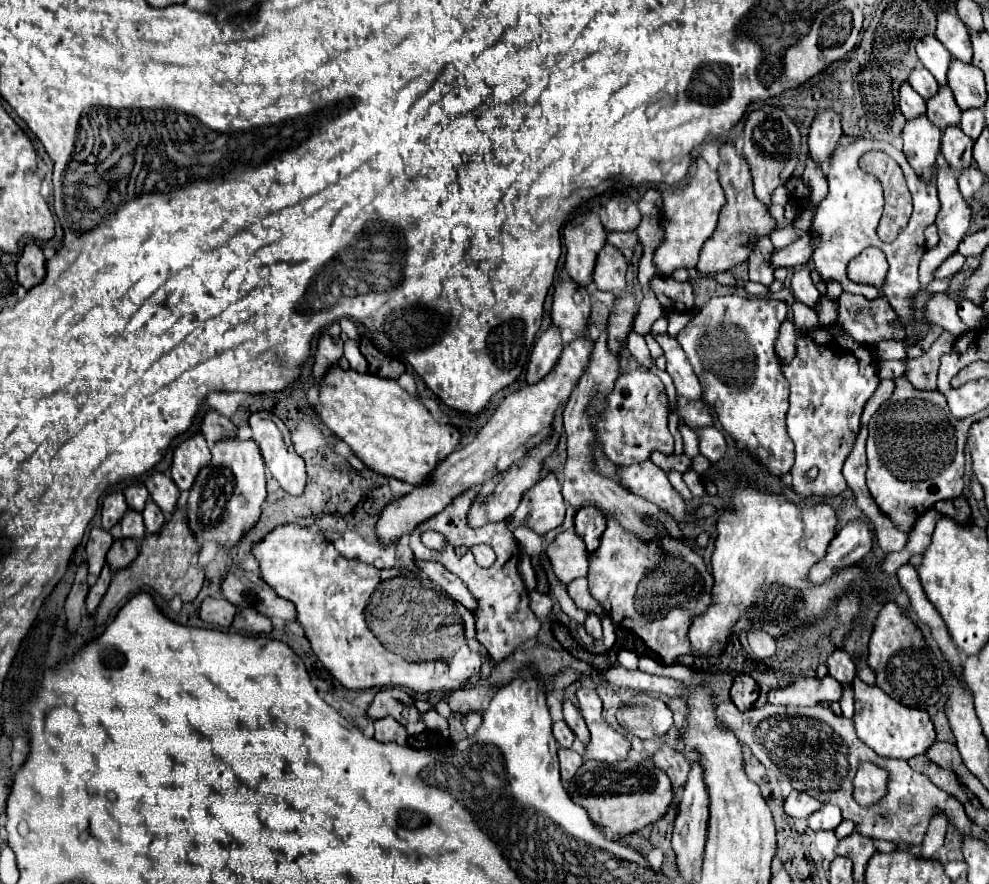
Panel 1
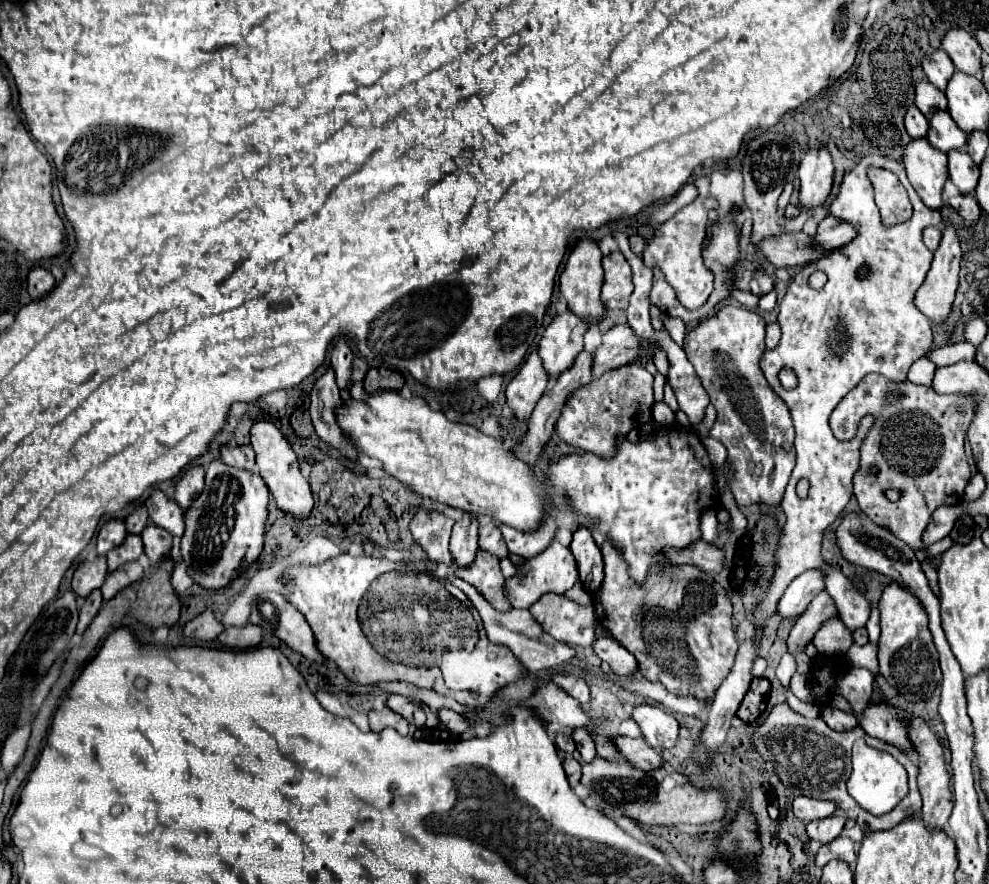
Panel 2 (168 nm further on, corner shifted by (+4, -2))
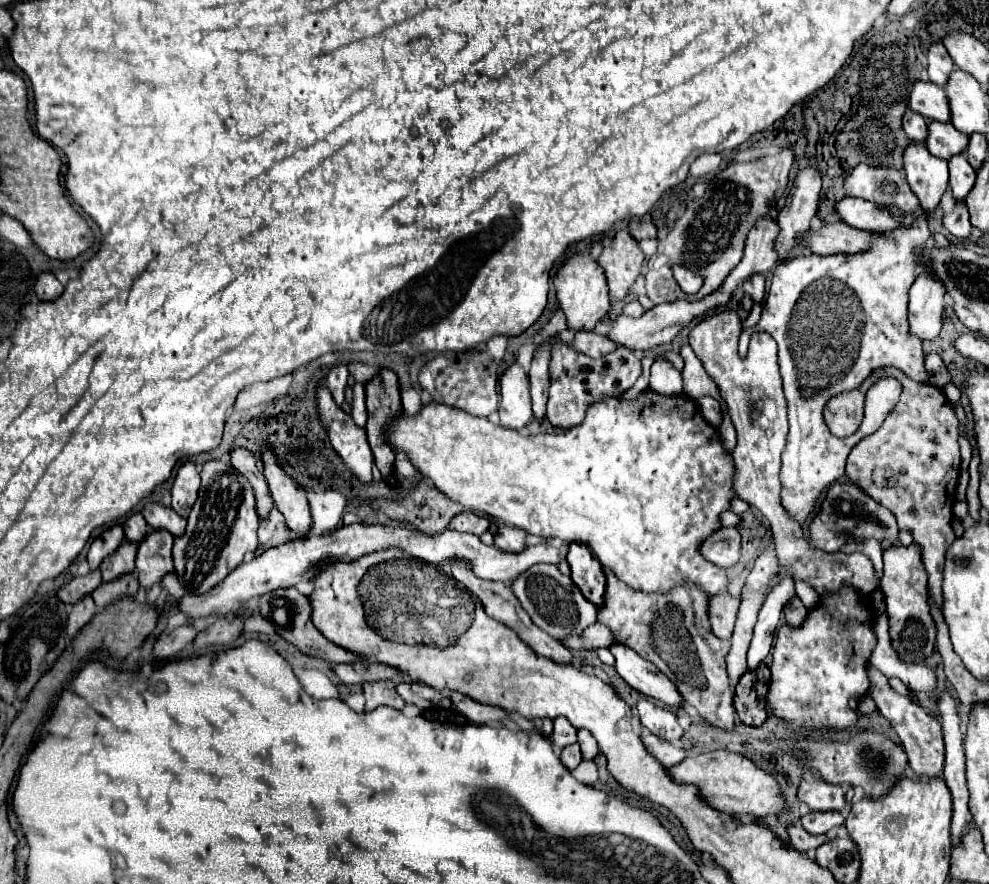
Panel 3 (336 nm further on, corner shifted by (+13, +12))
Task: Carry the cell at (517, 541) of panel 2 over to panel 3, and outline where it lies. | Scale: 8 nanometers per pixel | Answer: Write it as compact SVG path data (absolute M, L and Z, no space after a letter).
M499 527L497 537L495 537L495 547L505 553L521 553L525 549L525 537L521 529L515 527Z

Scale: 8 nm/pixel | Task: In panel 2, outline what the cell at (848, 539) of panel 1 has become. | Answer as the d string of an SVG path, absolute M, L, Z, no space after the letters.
M808 569L802 575L798 575L788 589L784 591L780 603L778 603L778 611L782 615L782 619L786 617L798 617L808 603L826 587L826 577L824 571L820 569Z

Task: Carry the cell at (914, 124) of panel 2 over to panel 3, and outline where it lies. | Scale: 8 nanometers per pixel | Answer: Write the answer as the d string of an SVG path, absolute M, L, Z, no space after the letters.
M907 109L905 117L903 117L903 129L907 133L907 137L915 143L923 143L927 139L927 123L925 117L917 115L915 111Z

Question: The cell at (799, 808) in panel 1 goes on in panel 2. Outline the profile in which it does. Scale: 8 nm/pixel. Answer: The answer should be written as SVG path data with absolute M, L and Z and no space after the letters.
M796 797L792 803L792 813L804 821L810 823L814 819L824 819L836 813L836 805L832 803L824 803L818 799L808 799L808 797Z

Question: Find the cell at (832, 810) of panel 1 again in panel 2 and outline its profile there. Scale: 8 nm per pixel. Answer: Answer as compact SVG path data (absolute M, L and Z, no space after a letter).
M836 813L832 817L826 817L826 819L816 819L816 821L810 821L806 825L806 833L810 839L816 839L816 841L822 841L822 843L828 843L832 839L836 839L844 827L846 819Z

